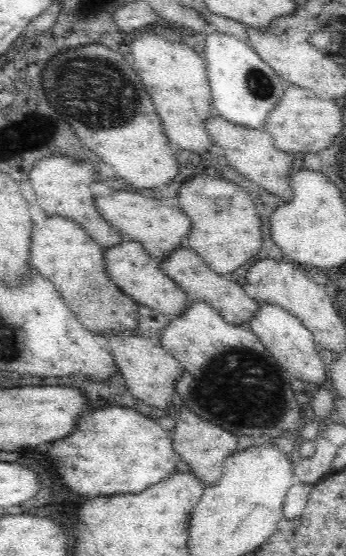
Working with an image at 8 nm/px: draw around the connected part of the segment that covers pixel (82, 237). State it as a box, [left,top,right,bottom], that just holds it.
[30,215,141,336]

